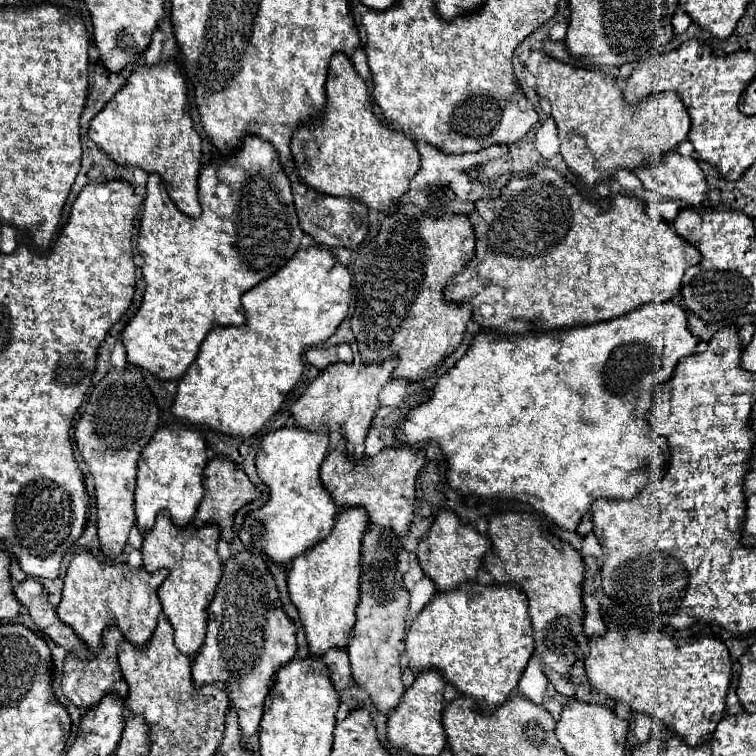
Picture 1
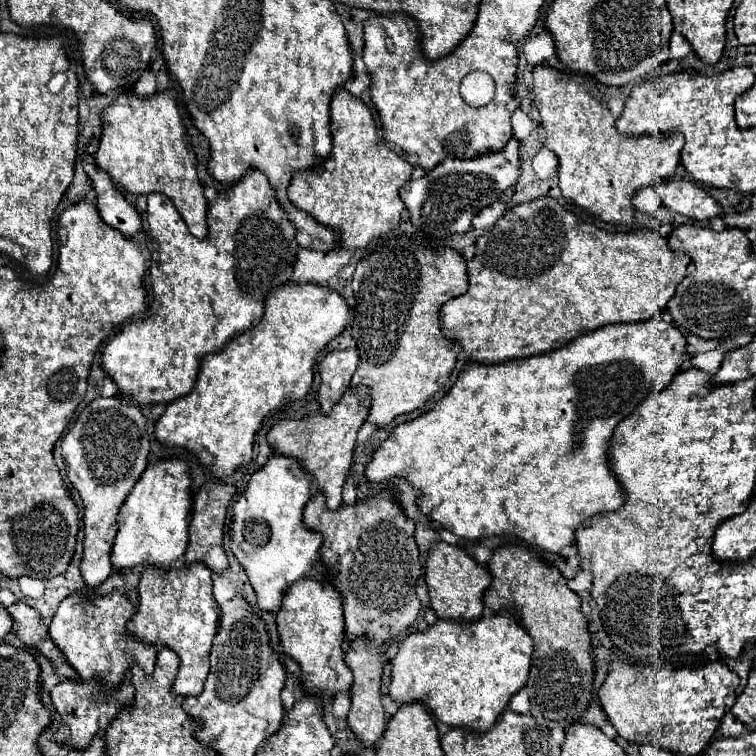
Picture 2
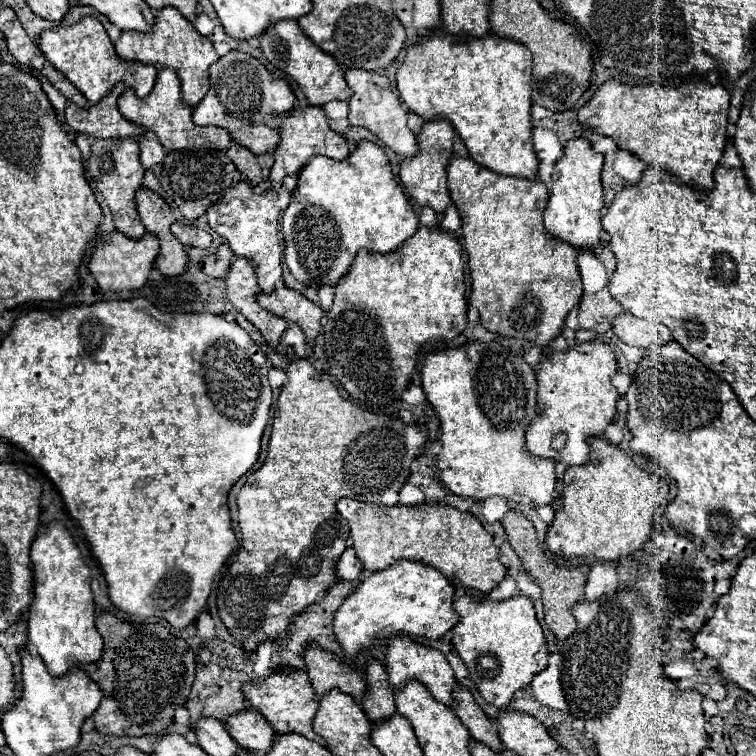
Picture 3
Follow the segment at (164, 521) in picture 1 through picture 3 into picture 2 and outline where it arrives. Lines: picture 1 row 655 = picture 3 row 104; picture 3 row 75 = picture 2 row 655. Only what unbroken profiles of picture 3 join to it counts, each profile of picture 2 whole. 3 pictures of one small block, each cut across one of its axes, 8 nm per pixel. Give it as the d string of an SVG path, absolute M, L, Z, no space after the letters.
M200 562L168 572L160 572L160 568L144 568L138 598L138 610L126 624L128 632L132 632L144 644L170 648L176 652L180 658L180 668L172 692L180 698L198 696L208 676L208 654L218 632L218 610L212 600L212 572Z

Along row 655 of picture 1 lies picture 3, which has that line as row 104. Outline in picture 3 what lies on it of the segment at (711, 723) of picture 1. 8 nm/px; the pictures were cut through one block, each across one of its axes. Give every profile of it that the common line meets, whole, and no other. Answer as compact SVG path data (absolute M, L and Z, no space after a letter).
M705 79L676 86L669 82L648 82L628 86L616 80L604 82L598 92L592 96L588 106L578 110L578 122L590 128L594 134L612 138L620 150L628 150L638 156L646 166L658 166L660 170L670 172L680 178L686 186L710 194L714 188L714 170L724 154L726 144L726 124L728 124L728 106L730 94L722 84L708 84Z

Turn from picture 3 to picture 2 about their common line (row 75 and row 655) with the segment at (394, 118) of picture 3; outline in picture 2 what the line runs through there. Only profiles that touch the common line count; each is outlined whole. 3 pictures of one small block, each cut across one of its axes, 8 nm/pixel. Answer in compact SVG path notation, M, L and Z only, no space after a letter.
M358 638L356 642L350 642L350 648L348 648L344 660L354 674L354 684L350 688L352 706L348 712L348 726L358 736L360 744L376 746L376 742L384 734L384 728L388 722L384 706L382 706L382 694L380 694L380 678L382 678L382 670L384 670L384 658L382 658L380 650L370 650L366 646L366 642L362 638Z

